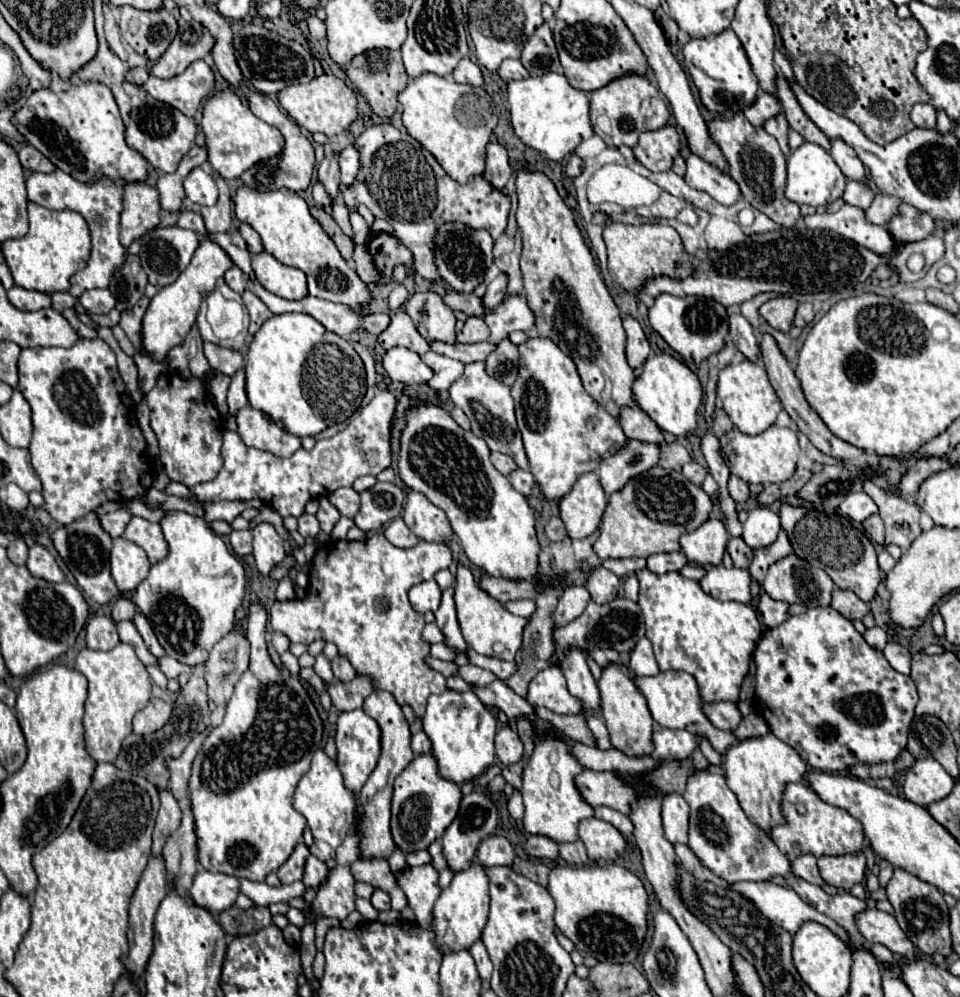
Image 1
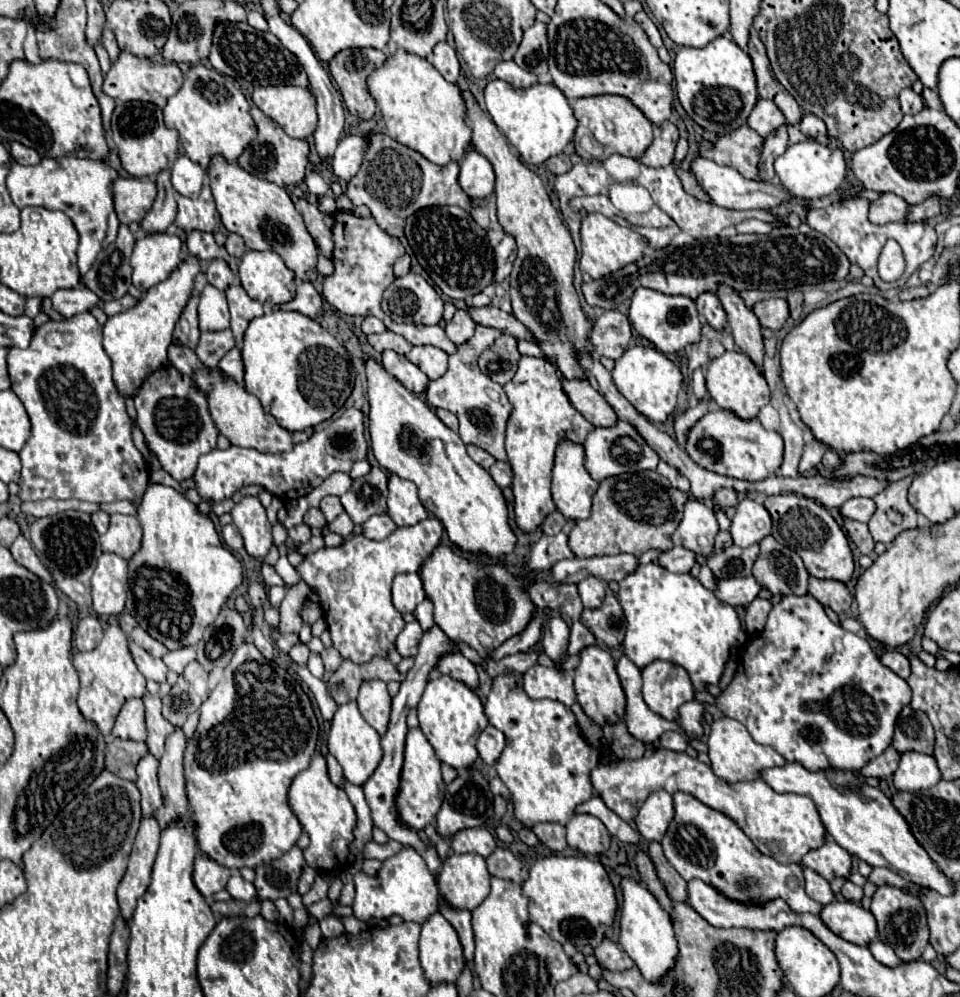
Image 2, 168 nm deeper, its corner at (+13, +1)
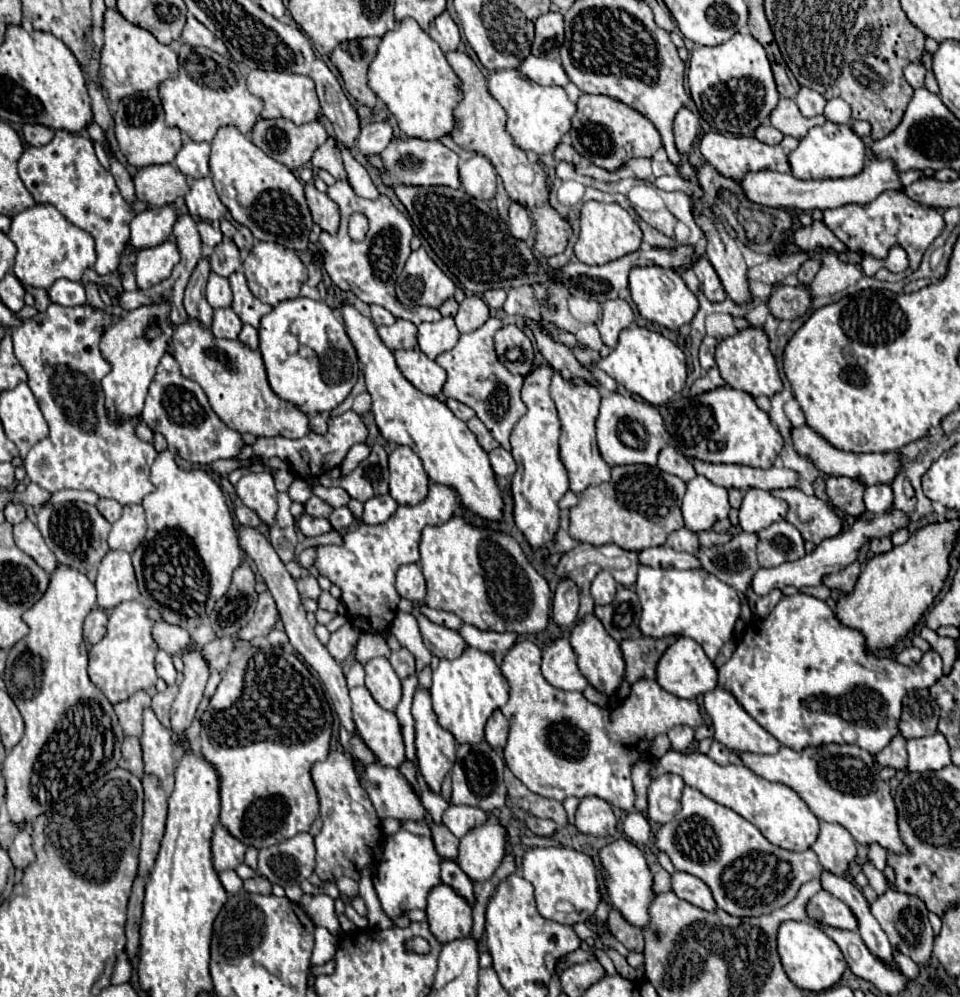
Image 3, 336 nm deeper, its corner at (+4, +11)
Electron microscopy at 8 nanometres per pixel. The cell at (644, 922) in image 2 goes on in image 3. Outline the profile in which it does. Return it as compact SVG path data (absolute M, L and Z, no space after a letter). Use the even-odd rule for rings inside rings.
M619 837L599 849L599 863L603 867L603 885L609 893L613 907L617 907L629 923L645 929L649 925L649 905L653 901L653 877L647 867L645 855L631 841Z

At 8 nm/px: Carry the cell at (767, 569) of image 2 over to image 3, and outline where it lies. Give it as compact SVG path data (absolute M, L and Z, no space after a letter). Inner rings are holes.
M779 521L757 533L757 559L759 567L777 567L785 561L805 557L801 533L787 521Z

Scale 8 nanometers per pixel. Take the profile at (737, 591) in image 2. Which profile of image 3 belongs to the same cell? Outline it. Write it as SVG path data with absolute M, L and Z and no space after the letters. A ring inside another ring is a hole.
M897 509L893 511L885 511L881 515L873 515L873 517L857 517L855 523L847 529L847 531L841 531L837 537L829 537L825 541L821 541L821 545L817 545L817 549L809 555L805 555L803 559L797 559L797 561L791 561L791 563L781 563L779 567L773 567L773 569L759 569L751 581L751 587L757 595L767 595L769 591L773 589L783 589L787 585L793 585L793 587L803 587L803 585L821 585L823 577L829 575L829 573L837 573L841 571L843 567L851 565L853 561L857 561L859 557L859 551L861 547L871 541L871 539L881 539L881 537L891 537L895 531L899 529L907 529L911 525L909 521L909 515L907 513L901 513Z

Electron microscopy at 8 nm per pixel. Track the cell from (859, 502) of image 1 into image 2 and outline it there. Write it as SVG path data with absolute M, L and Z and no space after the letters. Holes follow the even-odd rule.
M852 497L840 505L840 513L846 519L854 519L854 521L862 521L862 523L870 521L874 509L876 509L874 501L866 499L866 497Z

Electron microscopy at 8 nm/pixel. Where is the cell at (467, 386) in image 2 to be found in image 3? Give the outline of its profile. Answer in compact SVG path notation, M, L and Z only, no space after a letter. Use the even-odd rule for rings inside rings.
M491 317L485 325L471 333L463 333L459 343L441 355L435 357L435 363L441 365L447 371L447 381L443 387L445 397L453 397L471 409L475 409L477 417L485 423L489 433L505 447L511 451L509 445L509 435L513 431L513 425L525 415L525 403L521 401L521 387L523 387L523 375L513 375L501 361L497 359L495 345L493 345L493 335L503 327L501 319Z

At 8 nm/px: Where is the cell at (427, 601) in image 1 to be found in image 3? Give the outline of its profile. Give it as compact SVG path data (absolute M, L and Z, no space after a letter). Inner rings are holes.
M417 563L401 565L397 571L397 593L409 601L425 599L425 579Z

